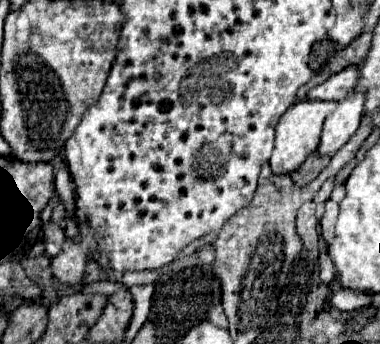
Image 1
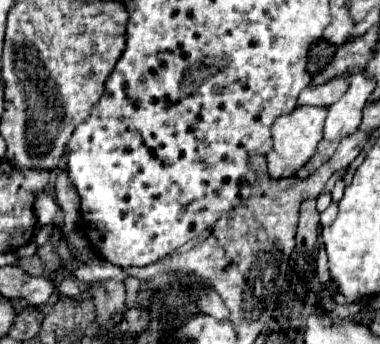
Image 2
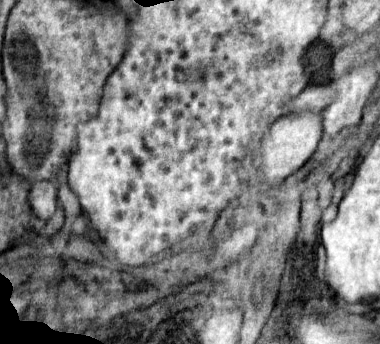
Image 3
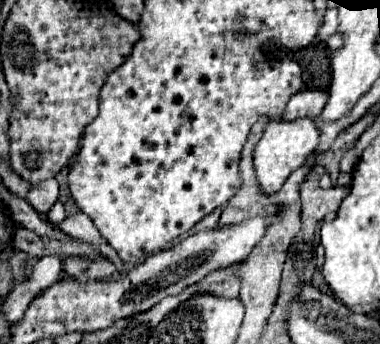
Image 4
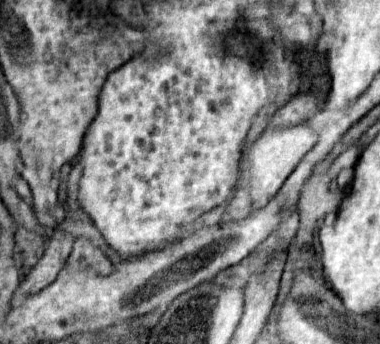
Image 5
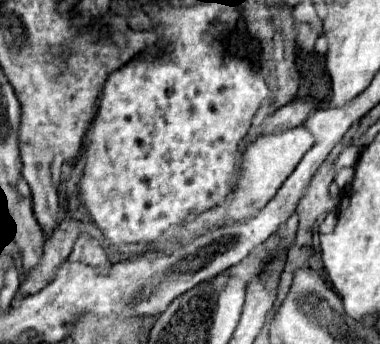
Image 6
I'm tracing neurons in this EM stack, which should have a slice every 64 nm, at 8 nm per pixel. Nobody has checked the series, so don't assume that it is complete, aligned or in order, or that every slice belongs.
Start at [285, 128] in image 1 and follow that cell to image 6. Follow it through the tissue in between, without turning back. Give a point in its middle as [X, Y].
[266, 164]

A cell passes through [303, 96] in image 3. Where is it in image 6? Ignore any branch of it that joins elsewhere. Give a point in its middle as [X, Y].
[291, 116]

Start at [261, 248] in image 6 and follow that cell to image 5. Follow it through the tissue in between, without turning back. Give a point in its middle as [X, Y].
[237, 276]

